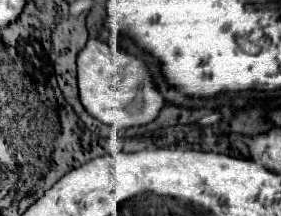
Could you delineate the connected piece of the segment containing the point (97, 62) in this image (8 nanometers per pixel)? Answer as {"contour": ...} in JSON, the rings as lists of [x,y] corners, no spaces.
{"contour":[[[88,39],[86,47],[78,55],[78,89],[84,109],[94,119],[108,123],[114,129],[152,123],[164,107],[164,99],[154,87],[152,77],[146,71],[146,63],[100,39]]]}

